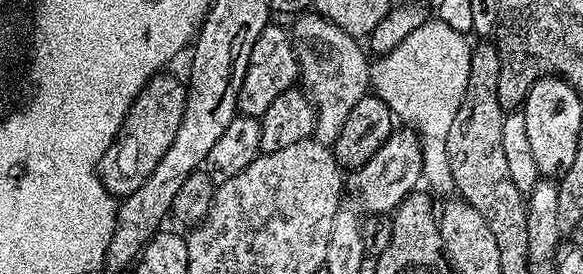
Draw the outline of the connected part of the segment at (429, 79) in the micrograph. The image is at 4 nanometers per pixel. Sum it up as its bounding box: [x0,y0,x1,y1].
[370,19,473,195]

